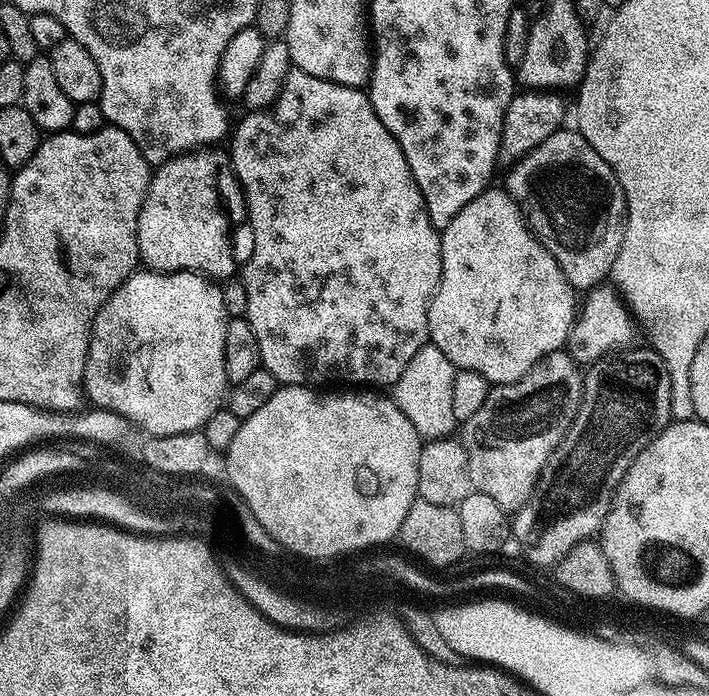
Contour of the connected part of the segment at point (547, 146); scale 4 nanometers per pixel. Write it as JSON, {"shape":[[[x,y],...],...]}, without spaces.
{"shape":[[[568,126],[550,134],[546,142],[534,146],[534,150],[519,157],[513,164],[516,165],[508,172],[506,190],[522,210],[530,231],[538,238],[538,242],[542,242],[542,246],[546,246],[573,288],[587,290],[597,287],[603,281],[600,279],[611,273],[618,250],[622,250],[624,226],[628,219],[626,198],[614,170],[610,170],[602,154],[598,154],[598,150],[586,142],[579,130]]]}

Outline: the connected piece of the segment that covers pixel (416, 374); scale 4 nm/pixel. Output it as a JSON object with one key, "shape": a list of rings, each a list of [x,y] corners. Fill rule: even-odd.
{"shape":[[[430,342],[423,344],[410,358],[406,370],[402,370],[402,378],[391,389],[390,395],[396,401],[396,405],[410,418],[414,430],[422,438],[436,440],[449,437],[452,427],[457,427],[457,420],[454,418],[454,406],[450,406],[450,397],[454,390],[454,374],[458,369]]]}

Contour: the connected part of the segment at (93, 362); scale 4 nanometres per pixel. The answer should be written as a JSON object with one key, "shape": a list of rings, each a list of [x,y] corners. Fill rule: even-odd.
{"shape":[[[137,270],[128,277],[118,290],[98,310],[92,323],[92,337],[88,347],[88,361],[84,371],[83,395],[92,399],[91,403],[98,408],[105,408],[111,412],[122,414],[128,419],[129,425],[138,427],[148,436],[165,436],[166,434],[186,434],[203,429],[204,423],[221,411],[222,401],[229,387],[229,380],[224,361],[224,347],[226,346],[226,330],[230,321],[226,314],[226,306],[222,302],[223,287],[213,282],[209,277],[200,275],[199,272],[154,272],[151,270]]]}

